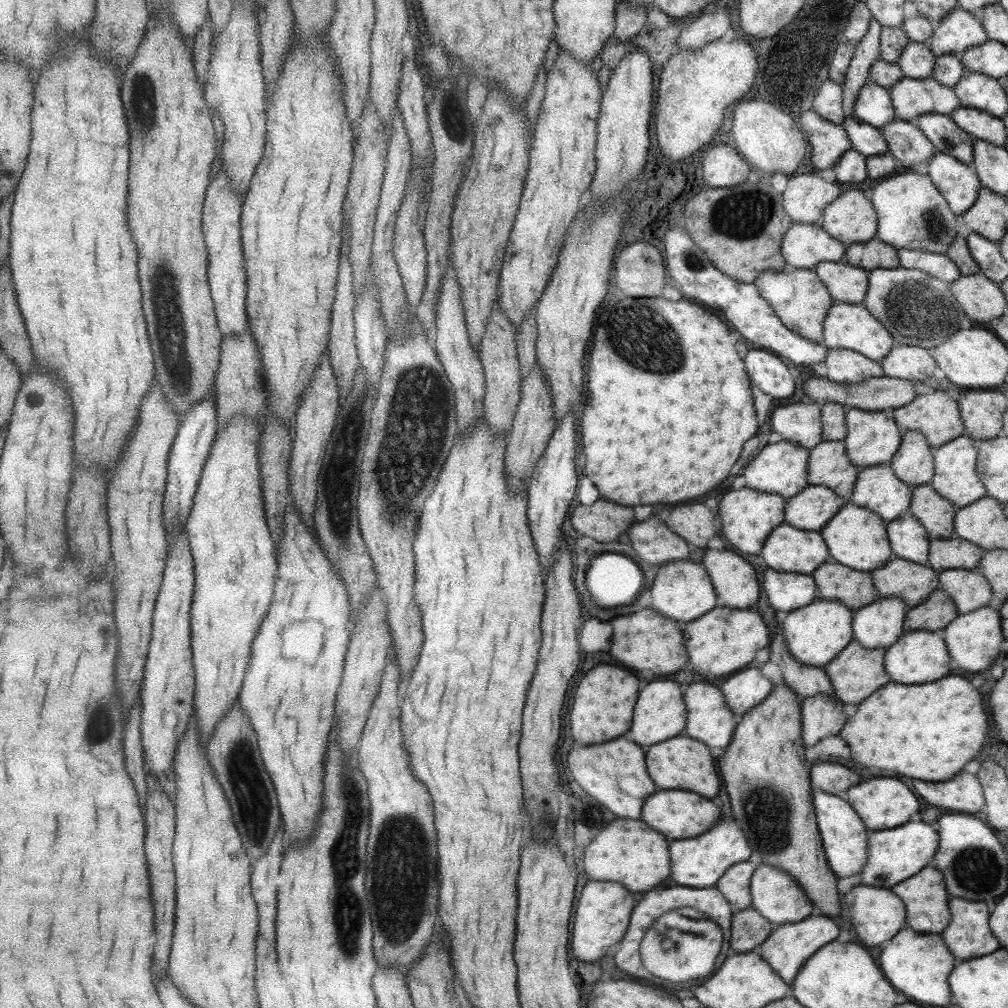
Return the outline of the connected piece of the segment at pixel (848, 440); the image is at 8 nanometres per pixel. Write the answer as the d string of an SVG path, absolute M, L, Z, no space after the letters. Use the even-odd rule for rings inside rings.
M856 408L845 409L846 435L842 441L844 442L845 454L851 464L862 468L890 462L899 446L902 430L892 418L885 416L886 412Z

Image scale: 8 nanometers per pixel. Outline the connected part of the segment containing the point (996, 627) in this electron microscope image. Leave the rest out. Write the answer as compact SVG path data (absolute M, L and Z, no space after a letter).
M981 607L967 614L958 614L945 628L941 629L940 635L947 644L951 662L957 662L959 668L969 672L979 672L989 668L999 656L999 648L1004 638L999 611L989 607Z

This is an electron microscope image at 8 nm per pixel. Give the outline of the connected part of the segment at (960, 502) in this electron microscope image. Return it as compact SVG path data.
M959 435L933 449L934 474L929 484L939 496L946 498L957 508L967 506L986 496L986 488L976 472L976 442L972 438Z

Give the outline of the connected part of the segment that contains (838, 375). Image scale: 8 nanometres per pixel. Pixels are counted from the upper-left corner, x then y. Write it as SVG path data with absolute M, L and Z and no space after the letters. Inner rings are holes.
M828 349L823 364L826 378L836 383L855 384L867 377L884 375L880 363L847 349Z

